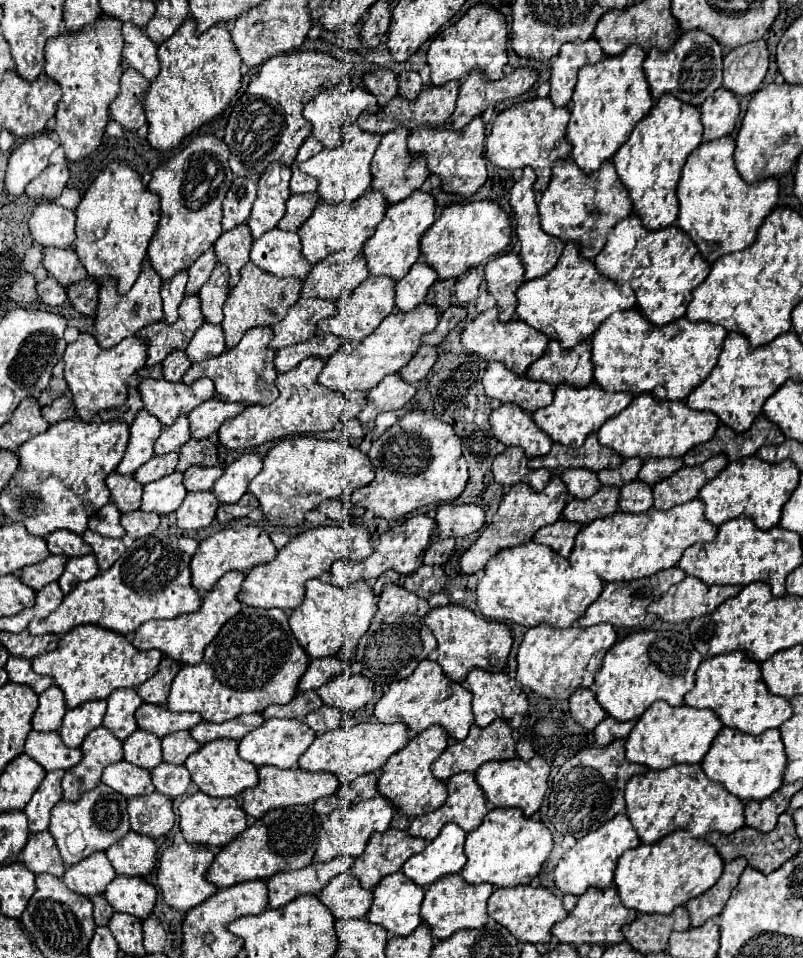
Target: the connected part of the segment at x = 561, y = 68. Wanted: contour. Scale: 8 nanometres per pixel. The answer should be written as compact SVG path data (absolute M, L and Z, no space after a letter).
M586 40L584 44L564 44L560 54L550 62L550 94L554 106L566 108L572 100L578 70L586 64L596 64L604 58L600 44L596 40Z

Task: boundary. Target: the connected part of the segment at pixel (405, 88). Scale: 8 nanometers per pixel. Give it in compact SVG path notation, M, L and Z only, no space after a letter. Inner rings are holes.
M402 72L398 78L398 84L400 84L398 92L406 100L416 100L418 92L422 90L422 80L416 72Z

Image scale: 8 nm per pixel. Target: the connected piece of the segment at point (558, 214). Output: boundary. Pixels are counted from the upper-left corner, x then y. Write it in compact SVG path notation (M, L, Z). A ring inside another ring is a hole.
M560 160L560 164L554 168L550 186L542 192L538 202L540 228L564 244L574 242L580 250L580 256L586 260L594 260L602 252L608 232L630 212L632 200L628 200L628 190L624 184L620 184L612 162L602 164L596 174L586 176L580 172L580 168L576 168L574 160Z

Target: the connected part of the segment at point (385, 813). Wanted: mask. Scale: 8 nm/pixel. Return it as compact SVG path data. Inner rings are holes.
M380 794L356 804L352 808L330 812L322 824L322 830L320 830L320 840L318 840L318 848L314 854L314 862L328 862L336 856L358 858L364 852L366 842L372 836L372 832L386 832L388 830L392 814L394 814L394 808L392 808L390 800L386 800Z

